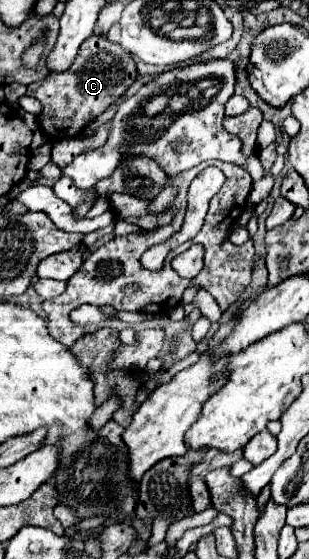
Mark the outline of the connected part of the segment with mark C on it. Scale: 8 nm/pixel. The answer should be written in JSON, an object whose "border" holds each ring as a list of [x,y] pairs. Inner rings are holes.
{"border":[[[105,34],[89,36],[69,70],[61,74],[49,74],[41,82],[33,82],[27,86],[27,96],[37,98],[43,104],[43,112],[39,114],[41,130],[51,138],[75,138],[81,130],[85,130],[91,120],[105,112],[109,104],[113,104],[135,80],[137,68],[121,44],[111,42]]]}

